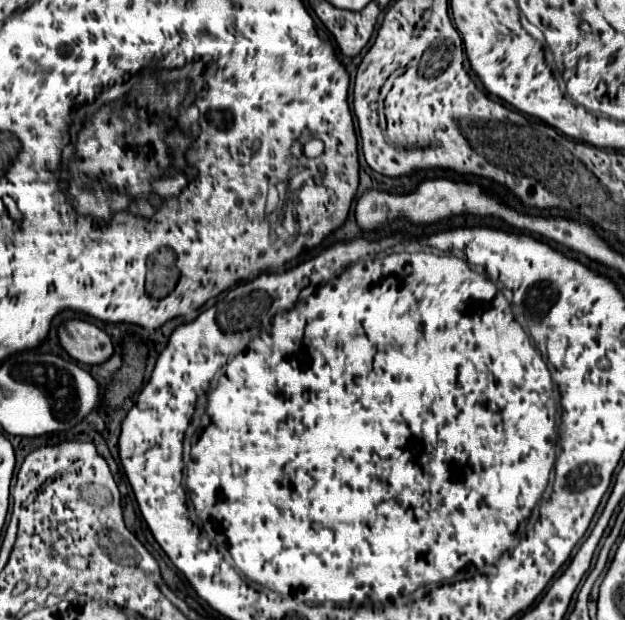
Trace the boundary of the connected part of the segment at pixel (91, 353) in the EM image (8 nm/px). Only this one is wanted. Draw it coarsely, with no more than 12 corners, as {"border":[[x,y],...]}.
{"border":[[66,319],[58,341],[72,359],[98,365],[114,353],[110,337]]}

